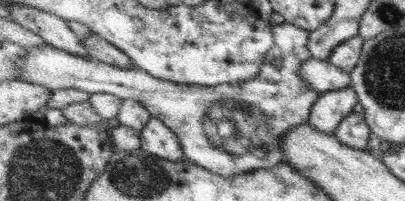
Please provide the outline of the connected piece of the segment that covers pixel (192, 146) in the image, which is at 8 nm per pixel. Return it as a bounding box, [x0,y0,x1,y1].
[21,22,320,177]

